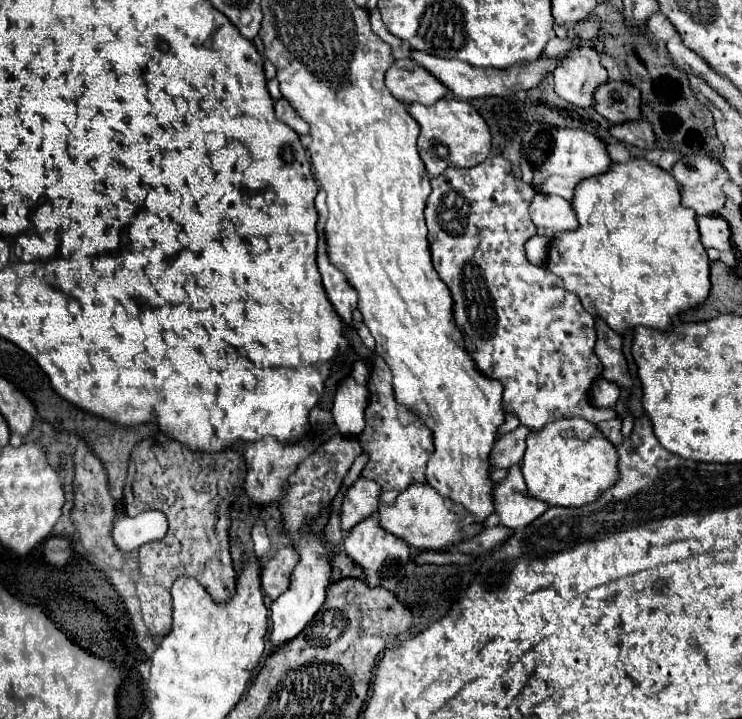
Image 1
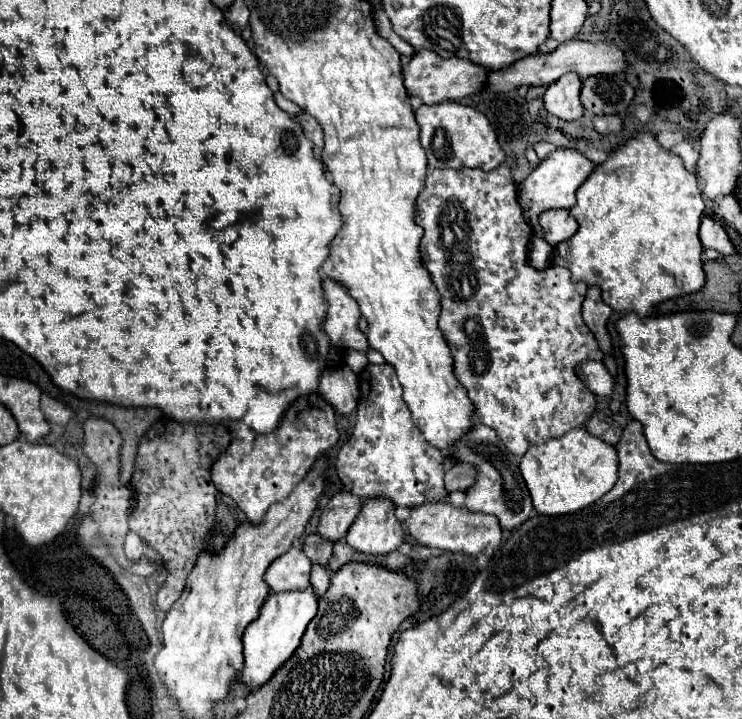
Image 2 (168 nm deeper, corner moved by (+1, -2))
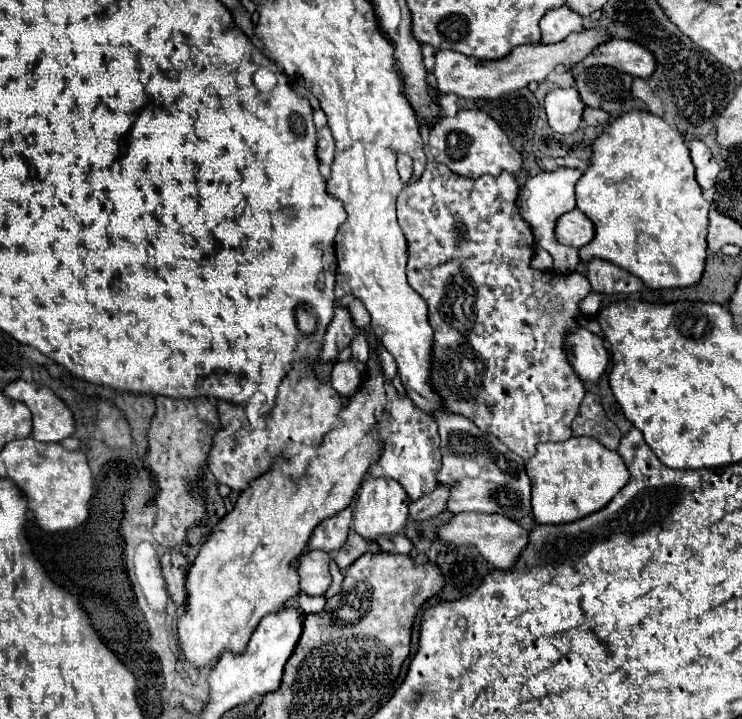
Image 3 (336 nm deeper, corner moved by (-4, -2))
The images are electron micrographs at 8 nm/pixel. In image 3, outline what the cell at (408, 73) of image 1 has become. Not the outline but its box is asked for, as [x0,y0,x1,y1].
[434,30,608,98]

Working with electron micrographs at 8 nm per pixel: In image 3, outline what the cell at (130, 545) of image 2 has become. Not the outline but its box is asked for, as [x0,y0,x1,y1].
[134,542,168,612]

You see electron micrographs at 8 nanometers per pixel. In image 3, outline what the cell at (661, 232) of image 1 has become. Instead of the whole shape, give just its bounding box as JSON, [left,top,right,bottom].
[576,112,710,290]

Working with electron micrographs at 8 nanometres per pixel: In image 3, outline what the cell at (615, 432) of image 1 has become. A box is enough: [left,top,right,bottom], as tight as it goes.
[572,392,620,450]

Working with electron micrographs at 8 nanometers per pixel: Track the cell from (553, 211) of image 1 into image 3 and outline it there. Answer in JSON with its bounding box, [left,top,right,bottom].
[556,208,594,248]

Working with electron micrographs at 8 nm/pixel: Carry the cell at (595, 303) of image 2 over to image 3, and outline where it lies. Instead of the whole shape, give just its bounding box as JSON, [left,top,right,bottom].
[588,260,644,294]

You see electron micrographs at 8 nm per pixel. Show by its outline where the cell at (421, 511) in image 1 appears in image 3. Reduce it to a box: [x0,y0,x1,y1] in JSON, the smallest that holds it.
[436,512,528,570]

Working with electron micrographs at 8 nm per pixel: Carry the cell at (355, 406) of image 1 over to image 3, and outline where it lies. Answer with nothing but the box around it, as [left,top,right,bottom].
[330,358,366,398]

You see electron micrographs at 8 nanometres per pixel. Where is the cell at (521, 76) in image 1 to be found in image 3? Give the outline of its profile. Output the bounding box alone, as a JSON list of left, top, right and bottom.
[570,38,656,78]

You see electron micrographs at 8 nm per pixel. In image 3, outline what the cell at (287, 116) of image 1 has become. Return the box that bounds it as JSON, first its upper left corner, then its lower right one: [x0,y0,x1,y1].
[318,126,334,164]

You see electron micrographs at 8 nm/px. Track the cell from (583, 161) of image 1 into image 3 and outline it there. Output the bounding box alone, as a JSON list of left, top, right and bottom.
[516,168,582,274]

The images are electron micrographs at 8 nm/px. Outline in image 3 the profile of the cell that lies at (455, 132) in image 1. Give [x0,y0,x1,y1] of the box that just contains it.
[428,110,522,178]

